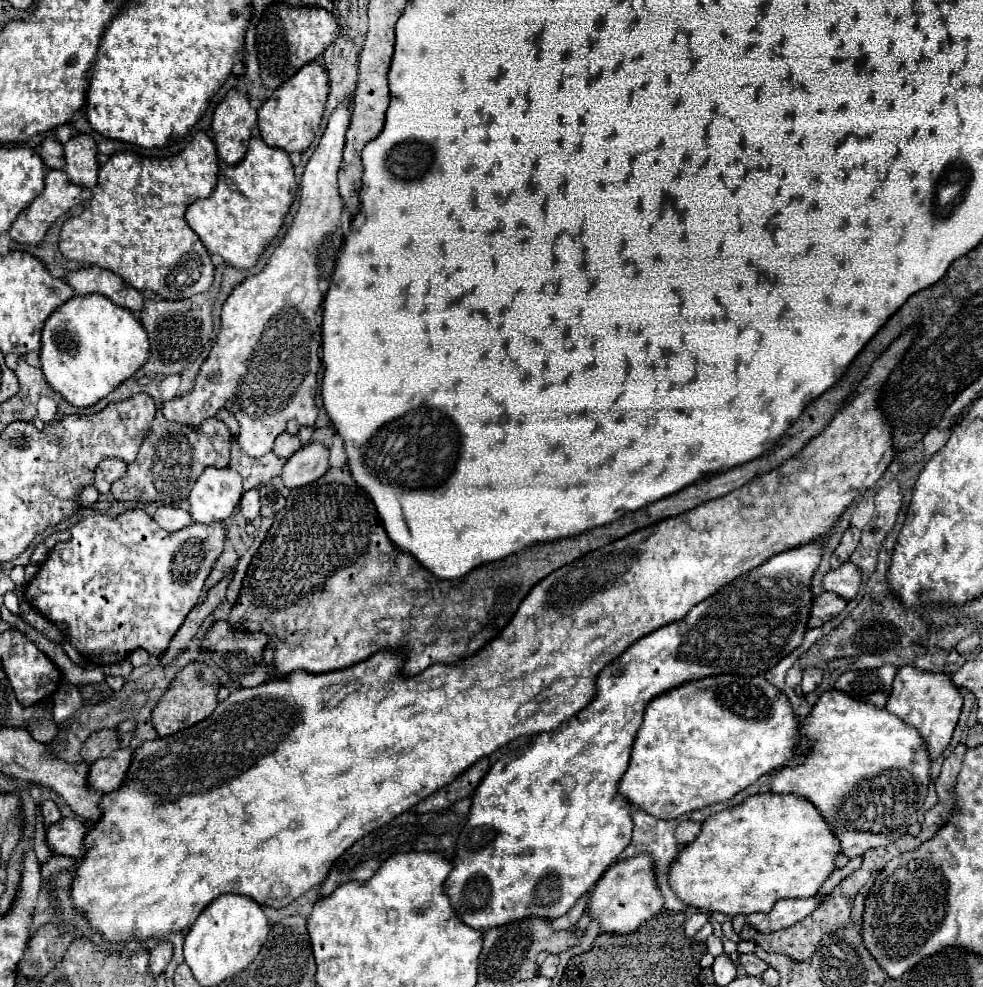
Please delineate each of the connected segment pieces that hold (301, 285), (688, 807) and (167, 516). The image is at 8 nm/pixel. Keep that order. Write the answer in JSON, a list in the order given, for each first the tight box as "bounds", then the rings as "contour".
[{"bounds":[162,103,350,457],"contour":[[[342,103],[330,115],[326,131],[302,173],[300,207],[286,235],[282,237],[280,245],[274,249],[266,267],[260,273],[250,275],[240,285],[236,285],[234,291],[224,301],[220,333],[214,341],[208,359],[202,363],[194,379],[194,387],[186,395],[162,403],[162,415],[170,421],[178,421],[184,425],[200,425],[204,419],[210,419],[210,415],[216,415],[218,409],[228,409],[240,425],[240,433],[234,437],[234,441],[240,447],[240,451],[250,457],[262,457],[264,453],[268,453],[274,445],[274,439],[286,429],[286,423],[290,419],[296,419],[300,425],[314,425],[318,415],[314,403],[316,375],[320,369],[320,355],[318,355],[320,325],[316,321],[316,311],[324,295],[318,287],[320,273],[316,267],[316,247],[340,223],[340,213],[344,203],[338,193],[338,167],[342,163],[344,135],[348,123],[350,123],[350,107],[348,103]]]},{"bounds":[618,673,798,819],"contour":[[[732,673],[714,675],[714,677],[702,677],[702,679],[686,681],[686,683],[678,685],[678,687],[654,697],[646,705],[644,723],[638,729],[638,737],[634,741],[630,765],[628,765],[624,777],[618,783],[618,791],[630,805],[646,811],[648,815],[654,815],[656,819],[676,819],[676,817],[680,817],[684,813],[702,809],[706,805],[712,805],[712,803],[718,803],[718,801],[726,801],[726,799],[734,797],[738,791],[742,791],[748,785],[752,785],[760,775],[770,773],[774,769],[780,769],[782,765],[796,763],[796,747],[798,747],[798,721],[794,719],[794,713],[792,713],[792,707],[788,703],[788,697],[784,693],[780,693],[774,685],[770,685],[764,677],[740,677],[740,675],[732,675]]]},{"bounds":[154,505,192,531],"contour":[[[162,505],[156,509],[154,513],[154,521],[166,529],[166,531],[178,531],[186,525],[192,523],[192,517],[186,509],[180,509],[180,507],[172,507],[172,505]]]}]

